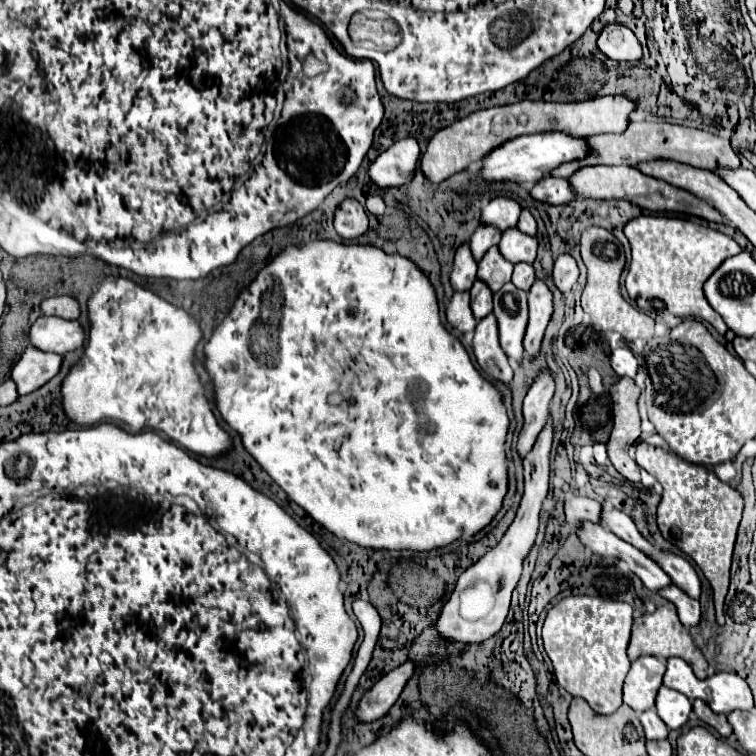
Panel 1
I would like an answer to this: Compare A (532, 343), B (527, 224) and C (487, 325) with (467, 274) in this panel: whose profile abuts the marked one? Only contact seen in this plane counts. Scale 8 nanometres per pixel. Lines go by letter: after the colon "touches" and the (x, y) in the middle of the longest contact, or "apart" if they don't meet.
A: apart
B: apart
C: apart

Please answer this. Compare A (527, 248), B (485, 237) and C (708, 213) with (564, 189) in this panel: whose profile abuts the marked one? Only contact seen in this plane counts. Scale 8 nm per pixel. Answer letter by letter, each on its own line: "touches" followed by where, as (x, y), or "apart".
A: apart
B: apart
C: touches (573, 190)

